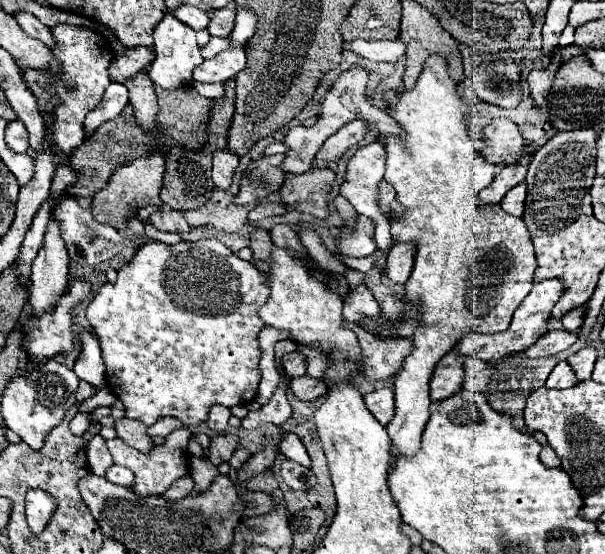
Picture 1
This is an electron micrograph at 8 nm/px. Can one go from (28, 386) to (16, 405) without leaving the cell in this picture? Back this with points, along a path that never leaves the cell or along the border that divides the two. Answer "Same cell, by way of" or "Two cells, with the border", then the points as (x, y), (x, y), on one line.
Same cell, by way of (30, 402)

